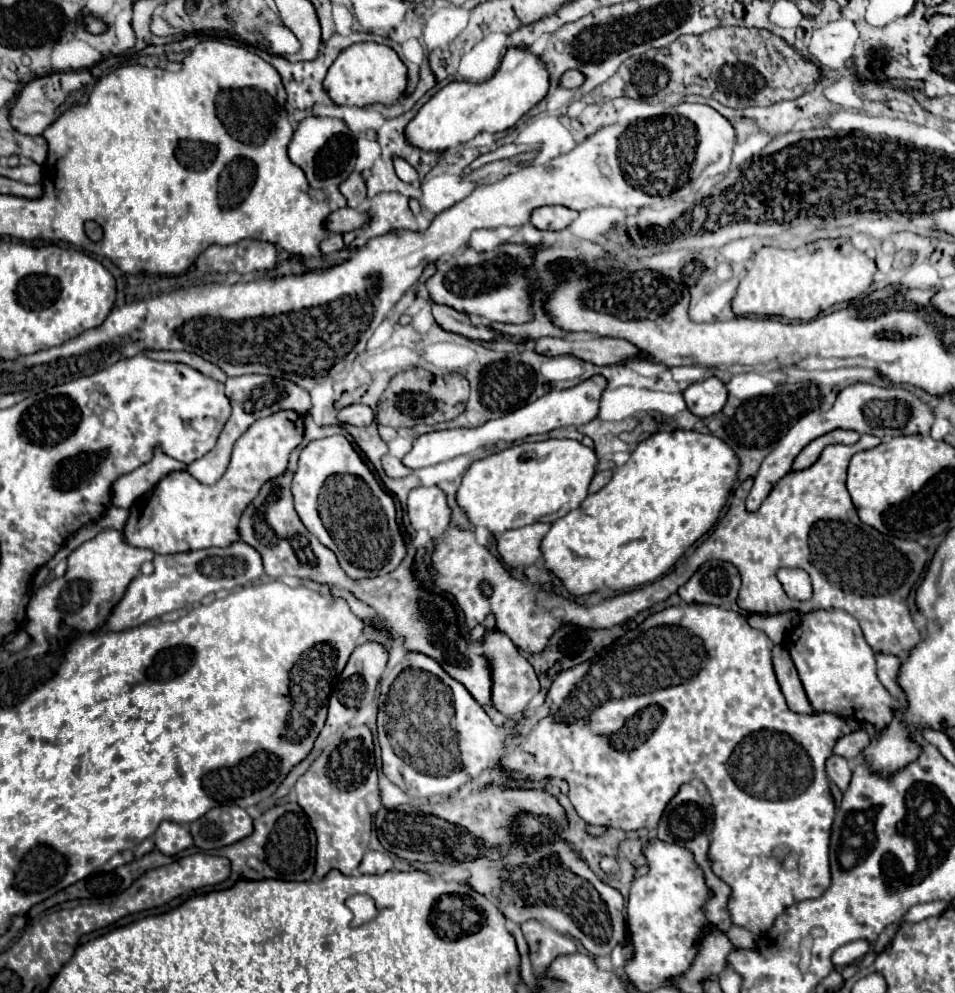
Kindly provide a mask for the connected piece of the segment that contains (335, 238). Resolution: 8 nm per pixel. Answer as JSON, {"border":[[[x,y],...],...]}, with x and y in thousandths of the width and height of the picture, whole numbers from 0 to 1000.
{"border":[[[348,235],[343,241],[339,241],[339,243],[335,245],[337,257],[352,255],[352,253],[356,253],[356,251],[360,251],[360,249],[362,249],[362,247],[360,247],[360,243],[358,243],[358,237],[352,237],[352,235]]]}

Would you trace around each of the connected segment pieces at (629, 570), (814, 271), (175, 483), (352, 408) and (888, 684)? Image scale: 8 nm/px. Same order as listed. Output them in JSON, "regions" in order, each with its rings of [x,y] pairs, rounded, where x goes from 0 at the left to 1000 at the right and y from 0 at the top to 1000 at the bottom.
{"regions":[[[[714,432],[685,436],[664,452],[660,464],[643,476],[635,490],[616,498],[605,513],[578,527],[576,535],[565,545],[568,569],[591,587],[597,599],[603,601],[626,597],[630,593],[651,595],[683,587],[752,525],[752,517],[771,484],[771,474],[773,460],[756,442]]],[[[859,241],[831,253],[798,249],[787,259],[787,269],[773,287],[766,313],[781,317],[819,317],[825,321],[848,323],[859,313],[875,305],[892,303],[905,297],[913,287],[917,265],[898,253],[888,241]]],[[[291,414],[264,426],[264,430],[247,444],[241,468],[228,486],[214,488],[197,474],[174,478],[159,494],[151,496],[136,511],[130,531],[134,549],[178,559],[214,551],[239,551],[251,545],[251,539],[247,539],[247,527],[251,525],[255,511],[264,507],[283,480],[291,480],[299,474],[302,458],[314,448],[316,434],[314,418],[308,414]]],[[[364,408],[356,414],[354,424],[360,428],[387,428],[392,424],[392,414],[385,408]]],[[[915,658],[917,662],[917,670],[919,670],[919,684],[921,688],[932,696],[932,700],[942,708],[949,710],[945,696],[938,690],[938,678],[942,672],[942,664],[936,660],[928,660],[928,658]]]]}

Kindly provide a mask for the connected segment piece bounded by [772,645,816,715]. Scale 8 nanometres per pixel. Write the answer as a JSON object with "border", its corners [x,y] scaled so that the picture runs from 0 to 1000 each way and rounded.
{"border":[[[810,650],[808,654],[808,664],[810,664],[810,676],[813,676],[813,682],[815,682],[815,688],[817,688],[817,694],[823,702],[823,708],[825,712],[831,716],[831,718],[840,718],[840,720],[850,720],[854,718],[850,714],[850,710],[846,708],[846,702],[844,702],[844,696],[836,684],[836,676],[829,668],[829,662],[825,660],[825,654],[819,652],[819,650]]]}

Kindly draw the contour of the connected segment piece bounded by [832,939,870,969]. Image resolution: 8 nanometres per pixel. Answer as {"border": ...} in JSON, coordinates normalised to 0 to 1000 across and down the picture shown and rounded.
{"border":[[[898,946],[898,948],[892,948],[884,954],[880,954],[873,962],[871,962],[871,970],[873,974],[886,974],[886,972],[892,972],[896,970],[898,966],[903,966],[911,956],[911,950],[907,946]]]}

